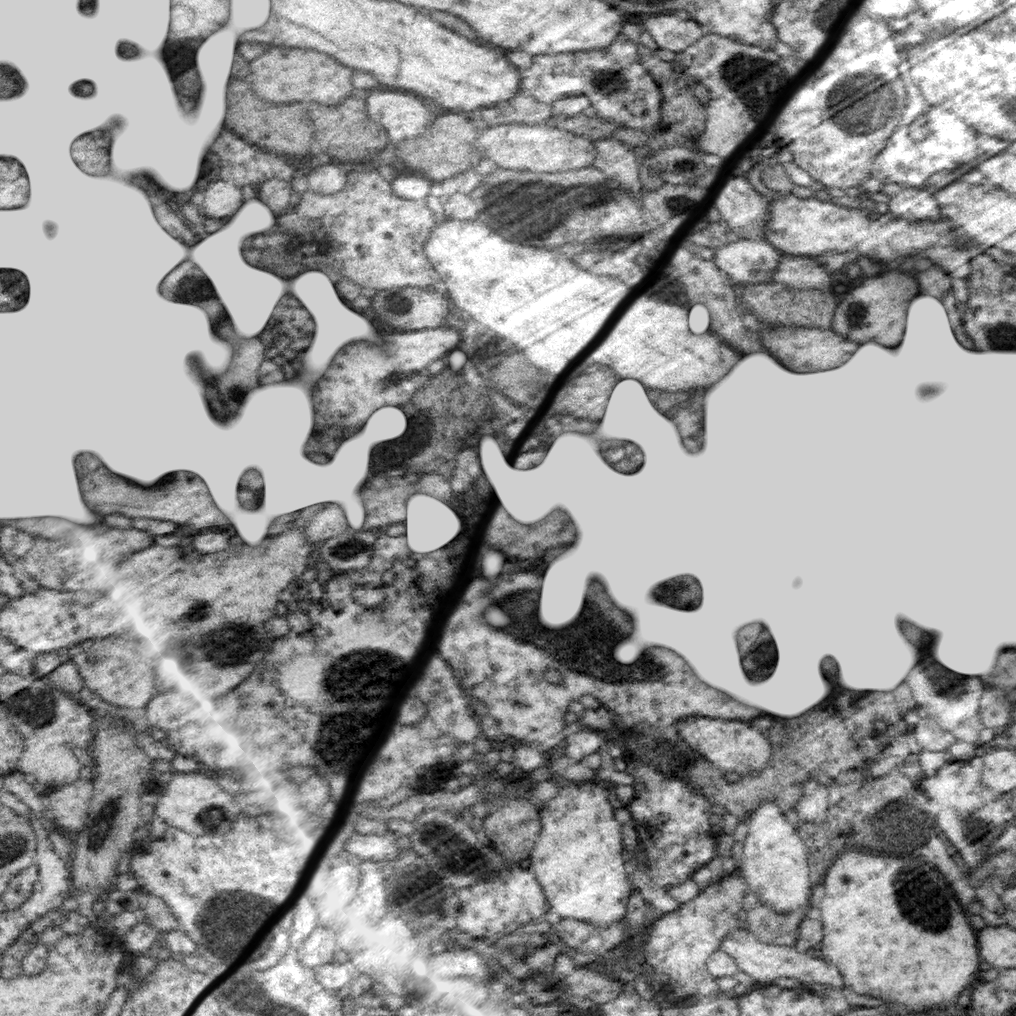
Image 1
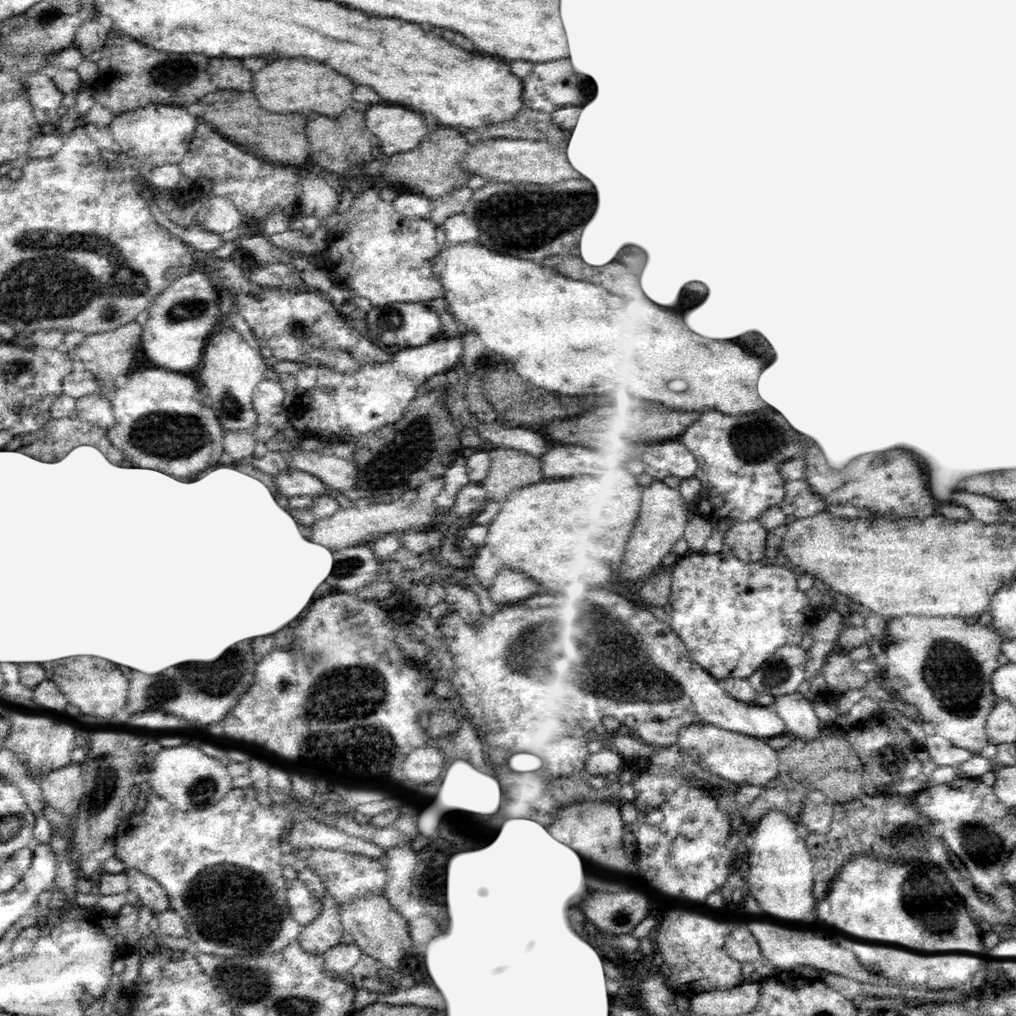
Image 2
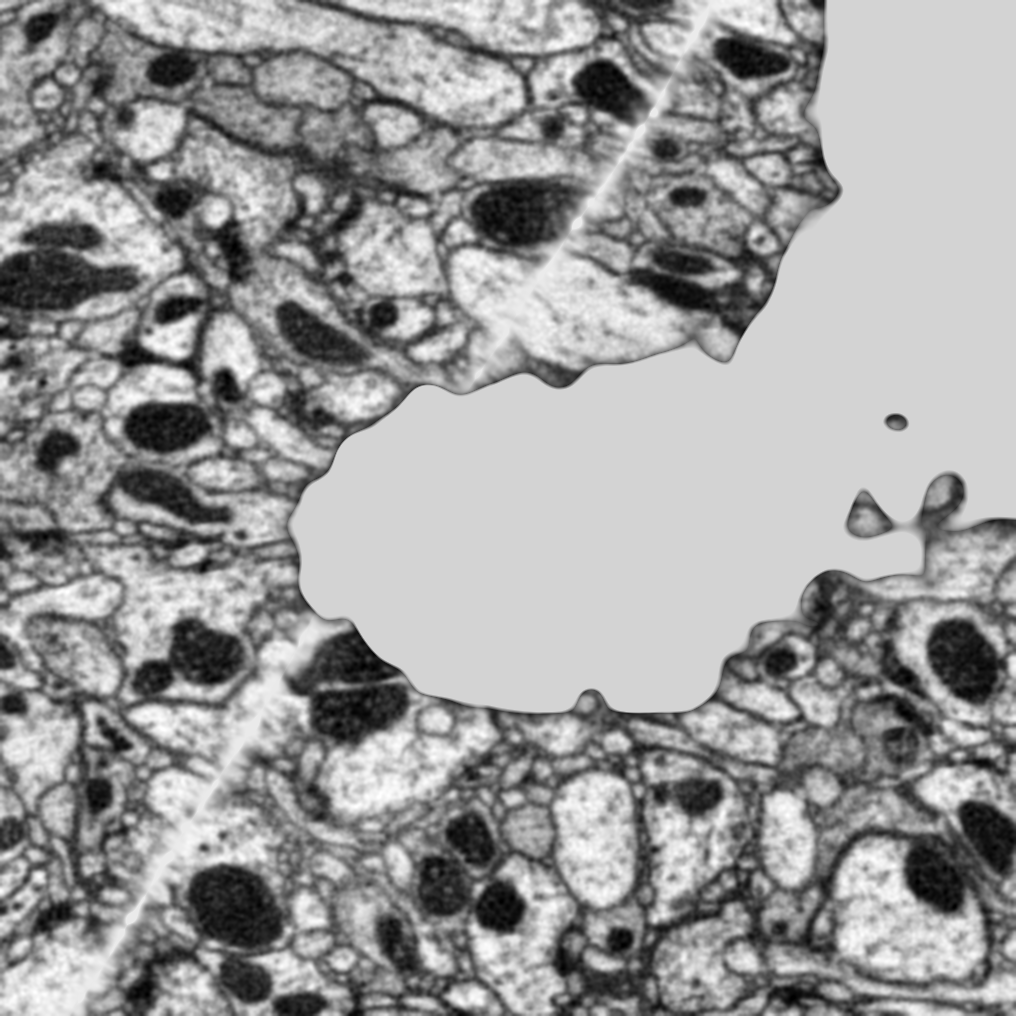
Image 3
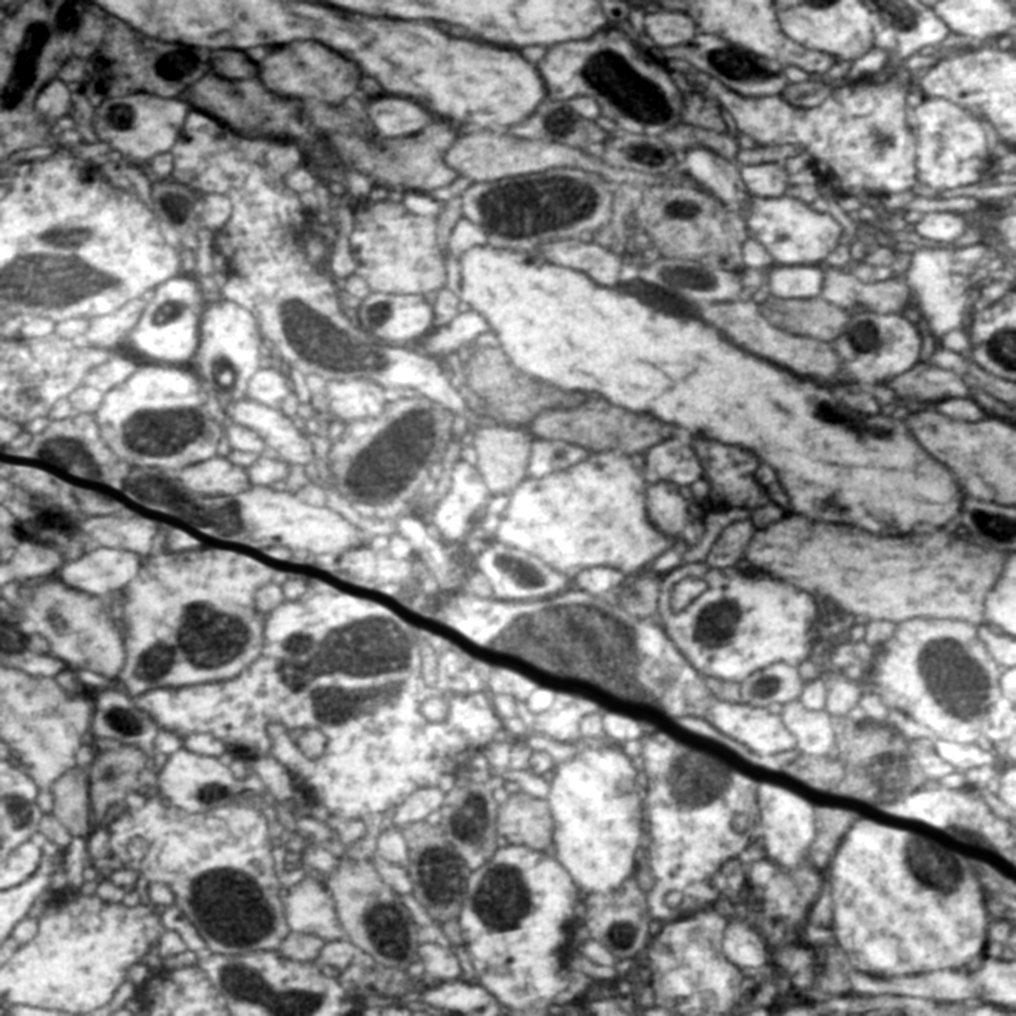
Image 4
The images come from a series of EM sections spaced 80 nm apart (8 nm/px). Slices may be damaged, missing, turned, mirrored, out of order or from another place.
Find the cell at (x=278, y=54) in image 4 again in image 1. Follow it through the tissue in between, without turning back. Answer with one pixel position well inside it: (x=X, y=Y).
(x=285, y=74)

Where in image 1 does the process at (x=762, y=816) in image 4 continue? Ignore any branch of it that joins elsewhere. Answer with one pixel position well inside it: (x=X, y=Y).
(x=774, y=859)

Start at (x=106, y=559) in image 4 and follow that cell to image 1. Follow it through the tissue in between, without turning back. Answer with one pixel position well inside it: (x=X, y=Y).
(x=45, y=622)

